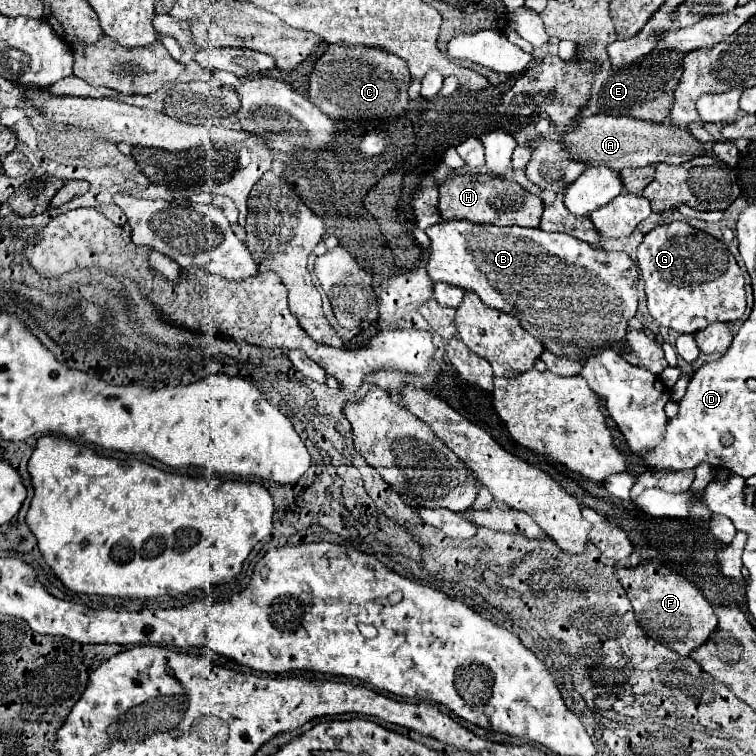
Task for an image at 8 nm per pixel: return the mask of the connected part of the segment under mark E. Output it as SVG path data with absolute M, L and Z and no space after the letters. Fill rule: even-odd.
M654 50L648 56L620 68L612 68L610 58L602 62L602 70L598 70L598 78L594 82L592 100L588 104L592 114L626 114L636 116L648 122L664 122L668 118L670 106L674 104L674 90L680 84L680 76L684 72L684 54L666 50Z

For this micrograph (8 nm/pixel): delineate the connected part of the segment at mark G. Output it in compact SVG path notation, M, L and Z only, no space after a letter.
M670 222L650 230L638 246L638 268L646 286L646 300L650 316L680 334L696 334L714 322L736 322L746 312L744 274L724 242L710 234L692 228L688 222Z

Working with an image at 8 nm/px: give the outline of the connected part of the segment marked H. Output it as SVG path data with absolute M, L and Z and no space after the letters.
M466 172L466 174L454 174L448 182L440 186L440 216L444 220L468 218L478 224L502 224L502 226L516 224L516 226L538 228L542 210L544 202L514 180Z

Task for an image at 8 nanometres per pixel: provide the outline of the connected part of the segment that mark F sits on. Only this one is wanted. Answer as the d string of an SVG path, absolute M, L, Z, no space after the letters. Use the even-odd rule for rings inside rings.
M648 560L634 568L618 568L614 574L632 602L640 628L652 638L664 638L666 646L676 650L680 656L688 656L690 650L698 648L712 634L716 614L710 602L700 594L698 588L694 588L694 584L690 584L690 580L672 572L668 566Z

